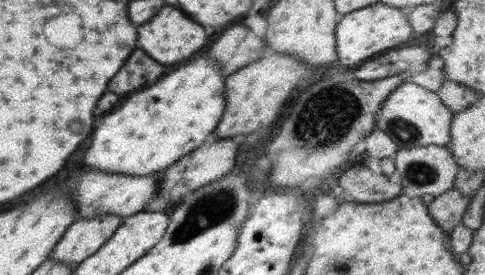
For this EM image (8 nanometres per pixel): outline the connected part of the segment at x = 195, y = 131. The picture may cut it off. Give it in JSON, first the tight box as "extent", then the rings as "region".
{"extent":[87,55,225,175],"region":[[[196,55],[183,62],[181,67],[173,67],[171,75],[162,75],[159,81],[147,89],[129,95],[125,103],[103,117],[101,125],[93,131],[91,149],[87,149],[87,167],[92,170],[124,173],[125,175],[151,175],[162,172],[173,165],[180,157],[195,151],[205,144],[207,137],[214,132],[225,111],[225,77],[220,72],[220,63],[203,55]]]}

